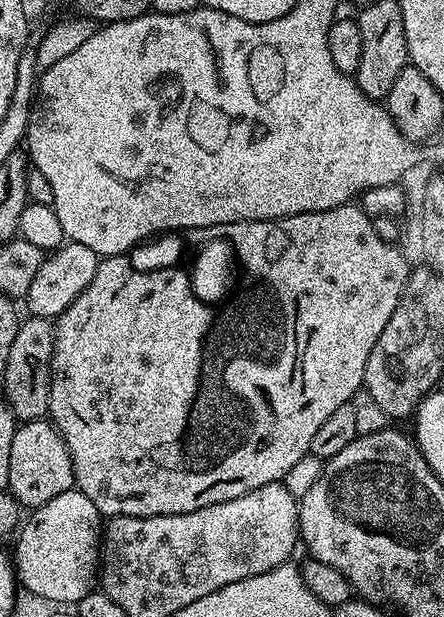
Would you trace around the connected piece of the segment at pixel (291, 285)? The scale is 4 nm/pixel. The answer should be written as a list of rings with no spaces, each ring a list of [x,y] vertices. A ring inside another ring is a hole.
[[[351,202],[336,206],[332,210],[305,212],[295,216],[285,216],[279,220],[243,220],[236,223],[214,224],[208,228],[190,228],[172,232],[148,243],[140,244],[133,249],[132,254],[107,256],[99,259],[96,278],[92,278],[92,282],[88,282],[88,286],[80,294],[80,298],[76,298],[76,302],[72,302],[72,306],[68,306],[62,316],[57,317],[54,324],[54,353],[50,363],[50,411],[48,416],[64,438],[64,442],[68,446],[68,454],[72,454],[72,470],[74,471],[76,488],[87,495],[96,506],[96,510],[106,518],[111,516],[171,516],[172,514],[188,514],[192,510],[200,510],[204,506],[216,506],[220,502],[240,498],[240,494],[248,494],[248,490],[256,490],[260,486],[285,481],[288,470],[292,470],[292,466],[296,466],[296,462],[300,462],[300,458],[308,455],[316,430],[320,430],[320,426],[324,426],[324,421],[335,410],[340,410],[340,406],[351,403],[354,396],[363,391],[364,370],[368,366],[368,354],[372,354],[372,346],[376,346],[376,338],[380,338],[384,326],[388,326],[388,318],[392,318],[392,310],[396,310],[412,271],[412,264],[406,261],[405,254],[398,247],[397,243],[390,243],[380,238],[374,229],[373,219],[357,203]],[[272,360],[278,360],[278,364],[274,364],[274,368],[258,368],[258,362],[266,364]]]

